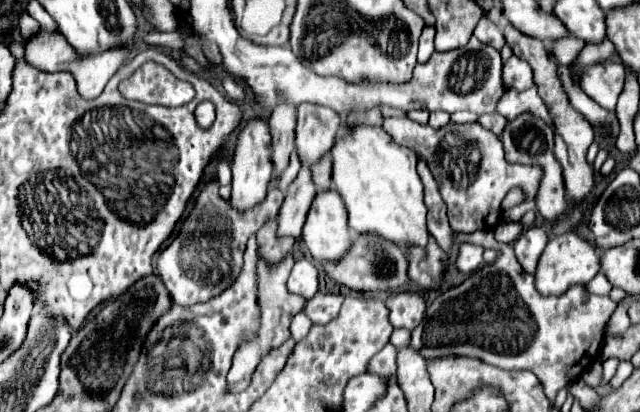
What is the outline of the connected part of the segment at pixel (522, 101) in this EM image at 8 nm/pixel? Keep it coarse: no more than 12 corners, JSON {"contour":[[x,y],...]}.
{"contour":[[535,88],[507,90],[497,112],[507,120],[533,114],[553,126],[549,108]]}

